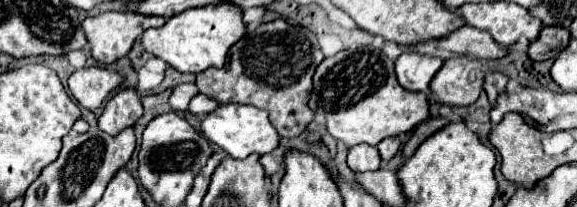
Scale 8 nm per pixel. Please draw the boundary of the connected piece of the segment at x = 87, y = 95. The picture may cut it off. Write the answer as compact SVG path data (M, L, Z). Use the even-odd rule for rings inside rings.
M101 67L79 69L69 77L69 91L77 103L89 111L95 111L107 95L121 83L121 75Z

